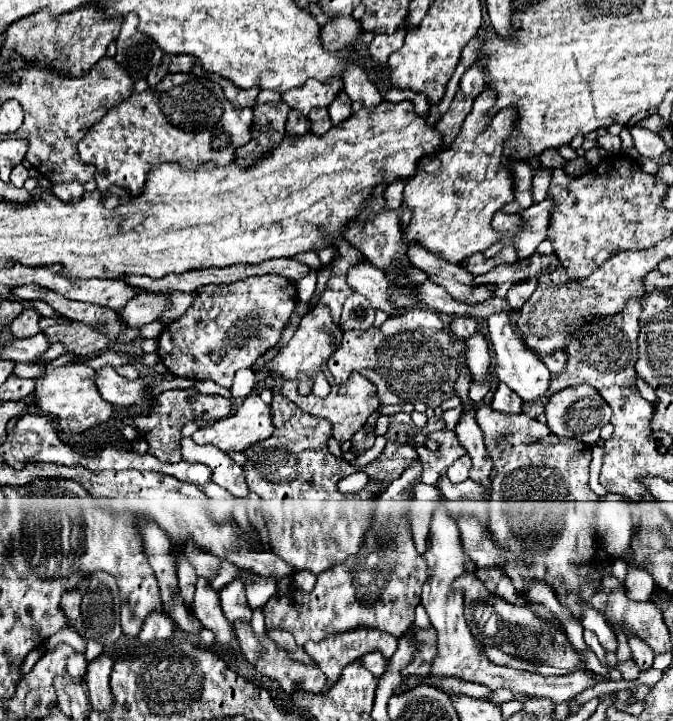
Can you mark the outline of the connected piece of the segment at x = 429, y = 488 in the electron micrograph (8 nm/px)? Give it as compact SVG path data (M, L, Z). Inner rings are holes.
M417 481L417 483L411 487L411 495L413 495L413 499L429 499L429 501L441 499L439 491L437 491L433 485L425 485L425 483L421 483L421 481Z

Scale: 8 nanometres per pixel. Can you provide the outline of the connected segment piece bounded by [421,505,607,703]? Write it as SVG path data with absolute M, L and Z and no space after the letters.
M439 505L433 513L431 519L431 533L429 533L429 541L427 541L427 551L425 551L425 561L429 565L429 577L423 583L423 595L421 595L421 605L425 607L429 619L431 619L431 627L437 629L437 657L433 661L431 673L439 675L439 677L461 677L465 681L473 681L473 683L481 683L487 685L491 691L497 691L501 687L507 687L515 693L527 693L527 695L535 695L535 697L549 697L553 699L553 703L565 703L569 699L573 699L575 695L579 695L581 691L595 687L603 681L607 681L605 675L593 673L589 669L581 669L581 671L573 671L569 675L551 675L551 677L543 677L537 673L529 673L529 671L519 671L519 669L509 669L509 667L499 667L495 663L491 663L487 659L485 653L479 651L479 641L471 635L471 629L467 627L465 615L463 615L463 603L465 603L465 595L459 589L453 589L453 581L467 571L465 561L469 559L465 549L463 549L463 541L459 537L459 527L457 527L457 517L447 511L443 505Z

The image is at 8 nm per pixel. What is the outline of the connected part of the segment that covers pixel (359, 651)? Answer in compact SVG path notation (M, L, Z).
M353 629L347 633L331 635L319 643L305 643L305 651L317 661L317 667L327 675L329 685L335 685L339 681L343 667L363 657L365 653L379 651L385 659L389 659L395 653L395 647L397 637L375 629Z

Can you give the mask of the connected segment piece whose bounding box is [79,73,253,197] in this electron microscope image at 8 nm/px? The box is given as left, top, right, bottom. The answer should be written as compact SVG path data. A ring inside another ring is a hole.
M173 73L155 87L133 93L129 99L111 107L79 143L83 163L95 165L99 191L111 185L127 189L133 197L145 187L147 171L161 163L179 163L193 171L205 163L217 167L233 161L233 151L249 141L253 113L249 107L233 107L219 83L191 73Z

